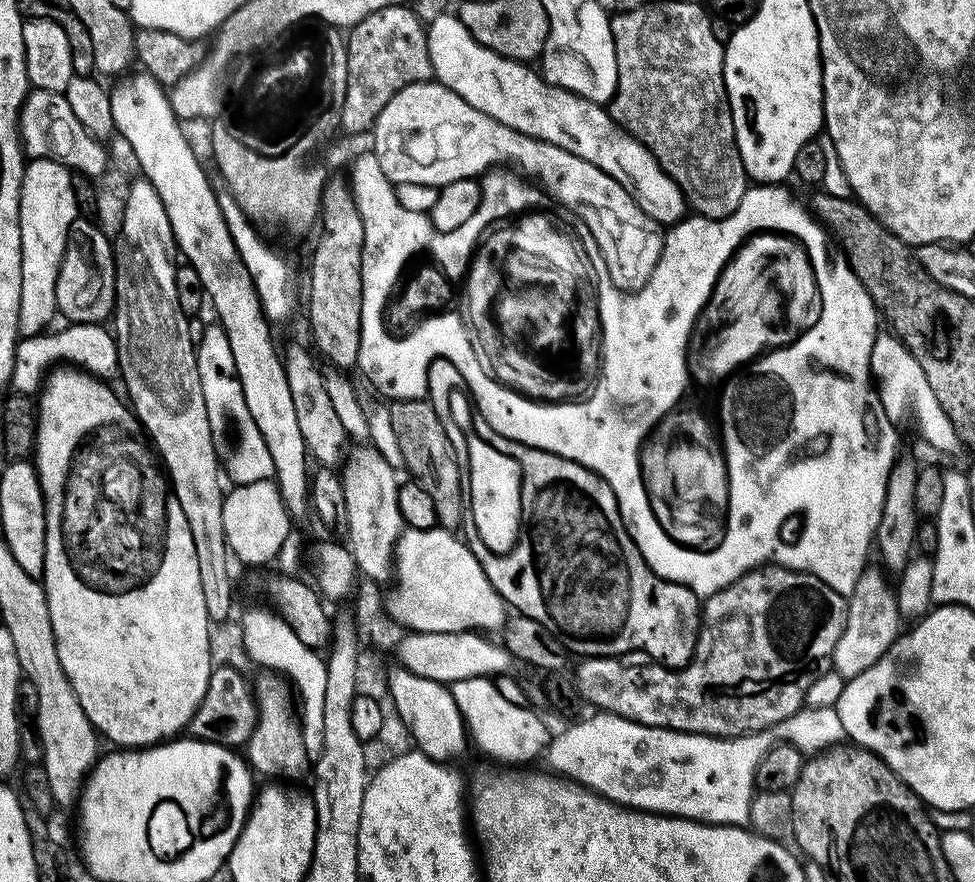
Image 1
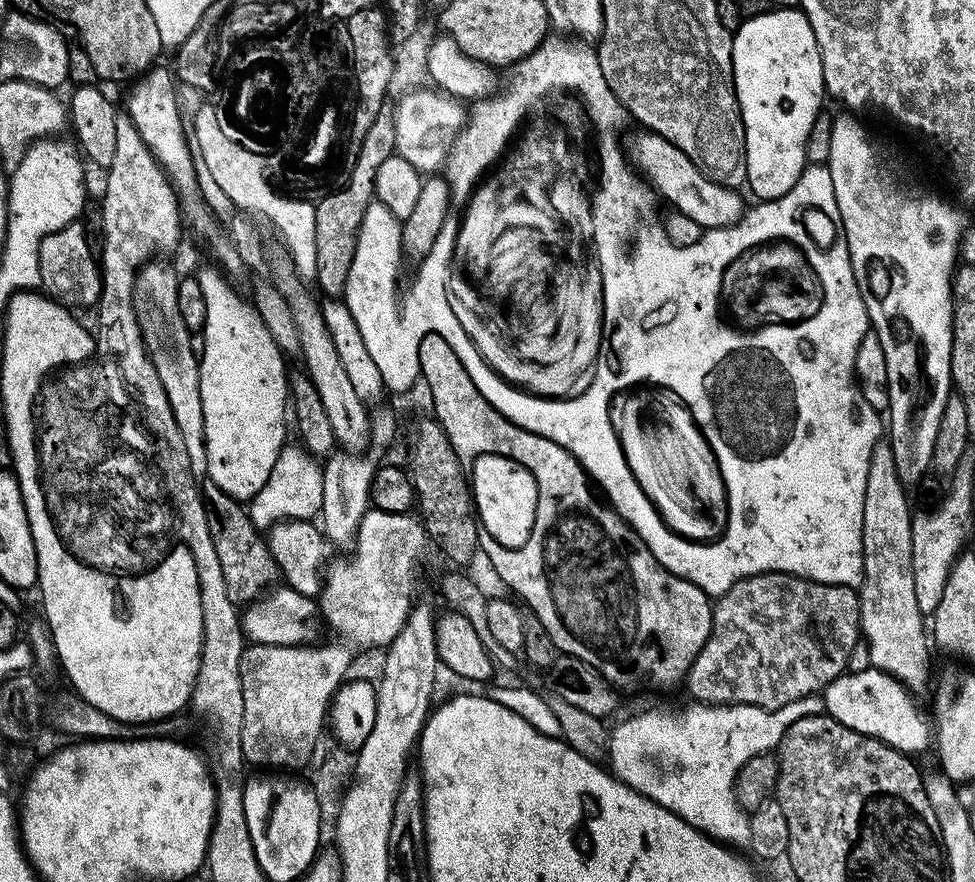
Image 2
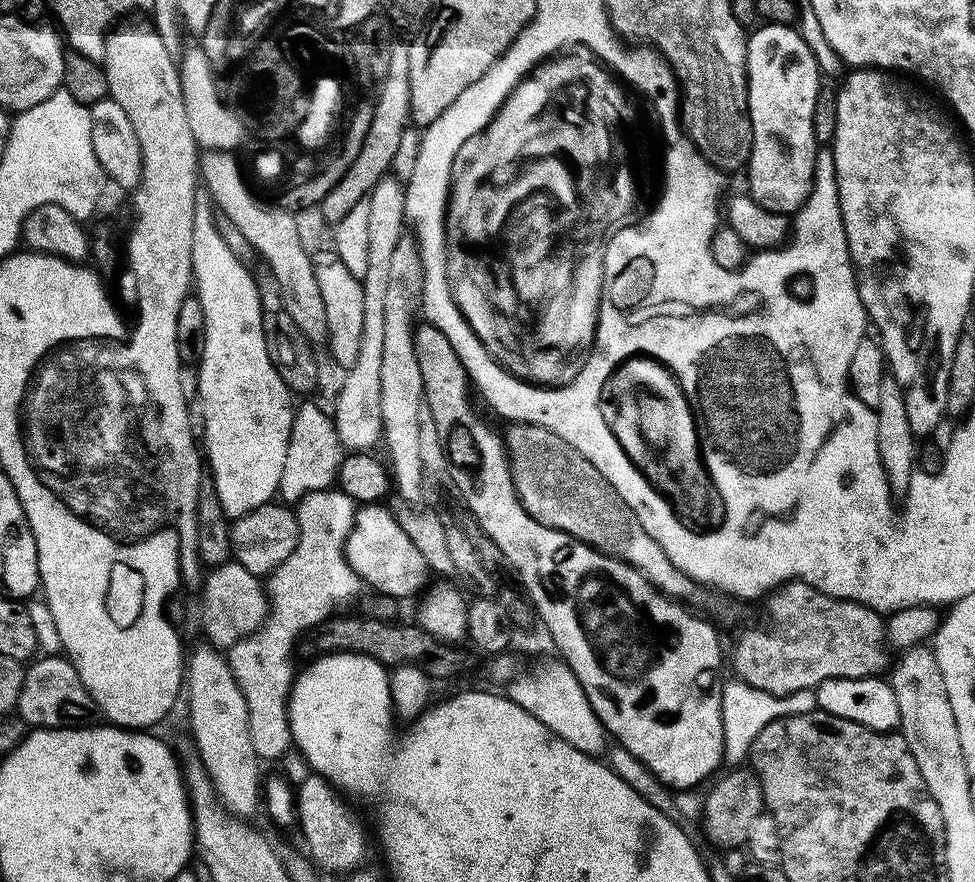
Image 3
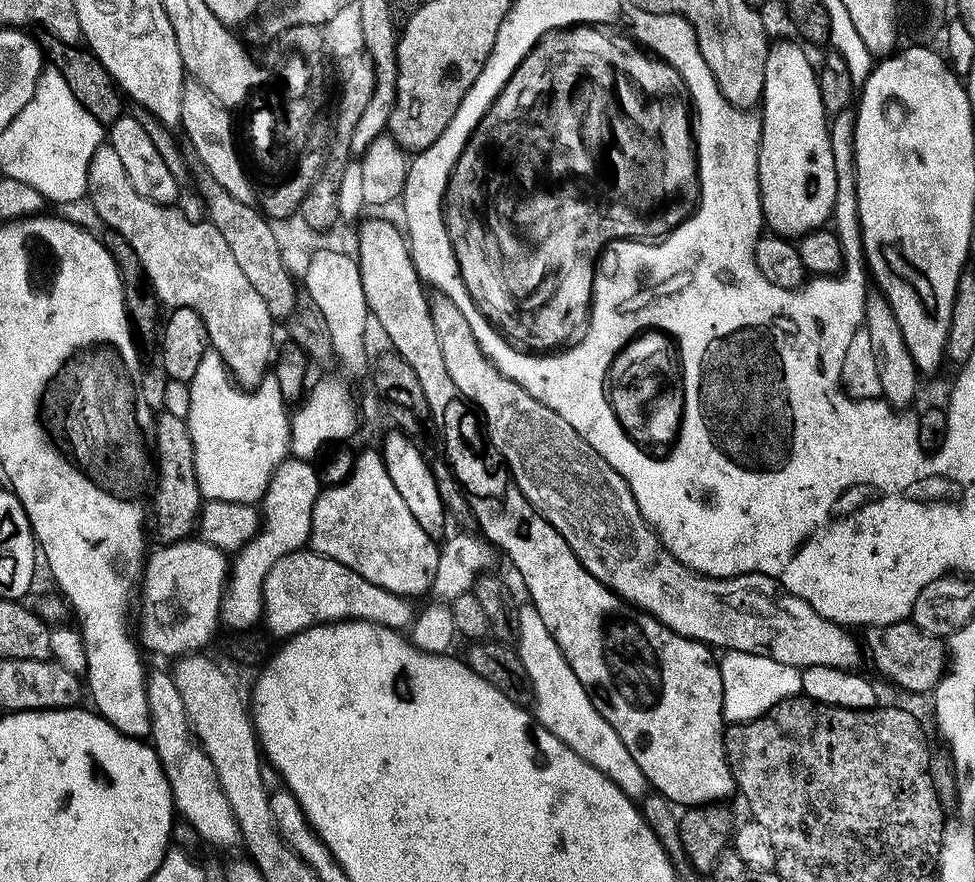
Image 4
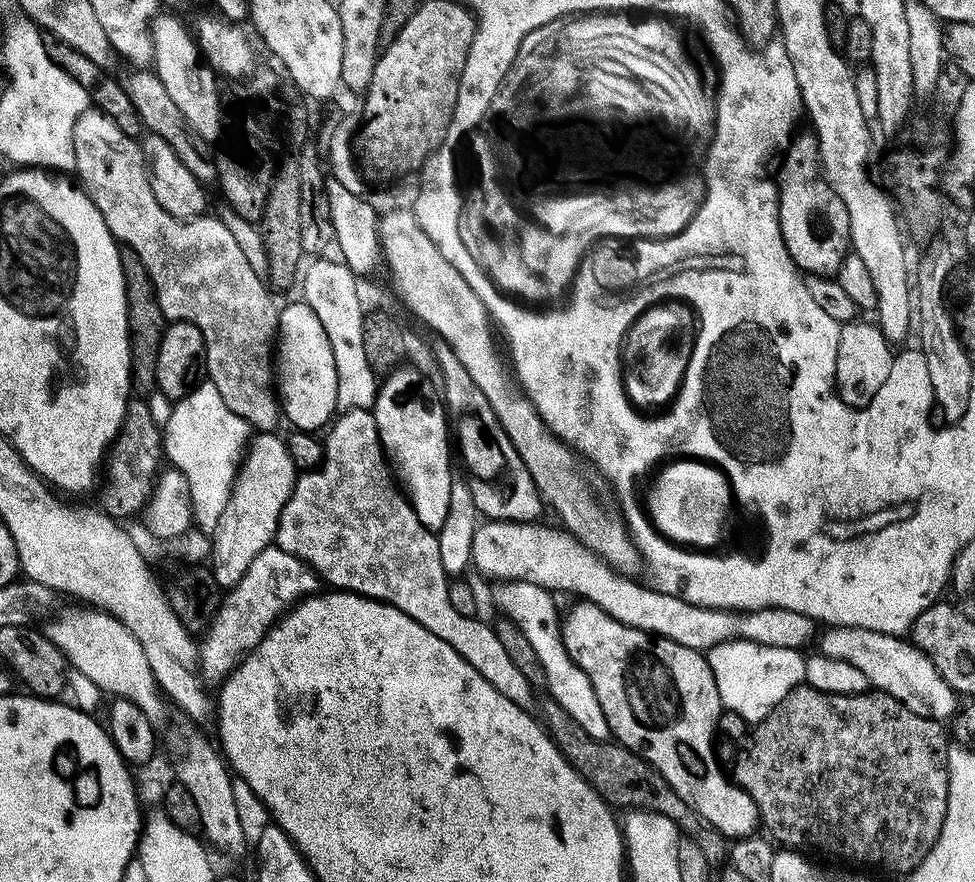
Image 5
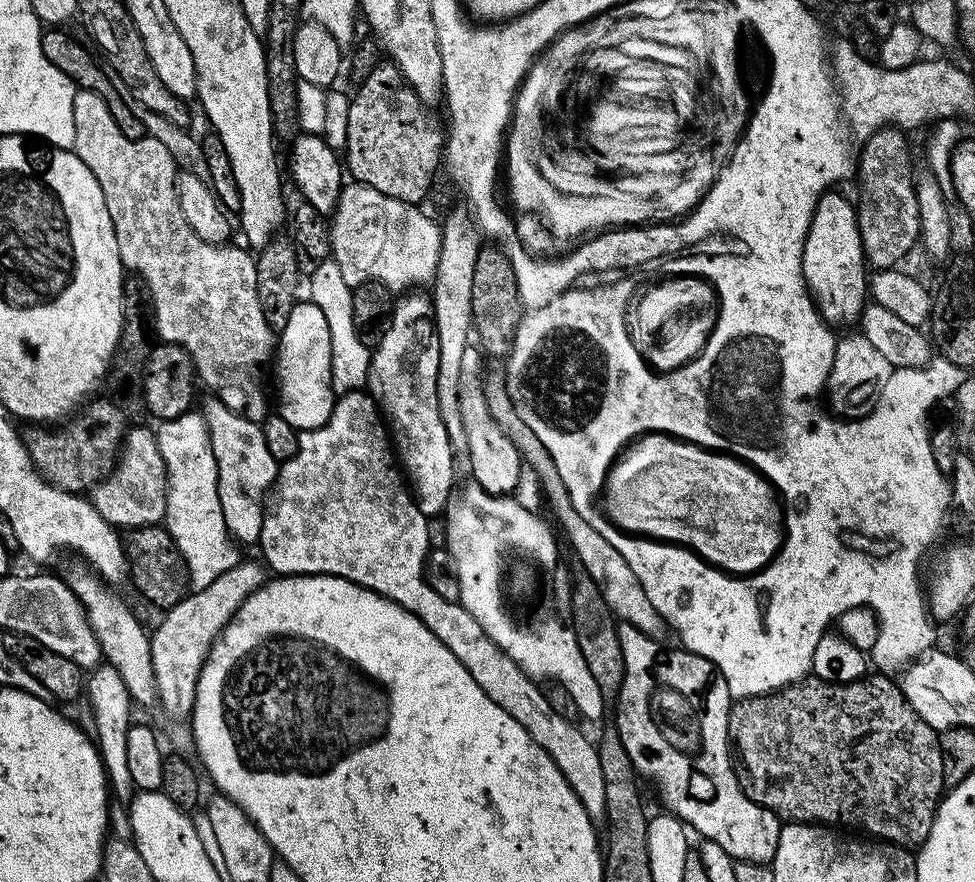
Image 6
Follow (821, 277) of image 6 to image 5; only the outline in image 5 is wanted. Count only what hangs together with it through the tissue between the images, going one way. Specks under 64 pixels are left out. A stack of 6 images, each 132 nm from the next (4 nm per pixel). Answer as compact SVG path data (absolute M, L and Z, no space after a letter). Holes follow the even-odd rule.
M808 135L798 140L792 152L792 169L778 188L782 238L790 258L801 273L835 277L852 247L850 218L846 214L846 206L842 206L842 198L838 198L822 171L813 137Z

